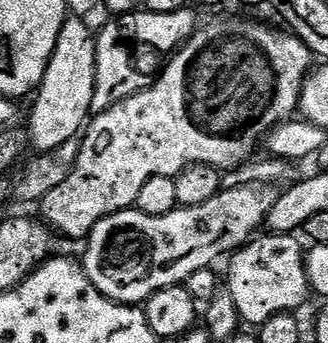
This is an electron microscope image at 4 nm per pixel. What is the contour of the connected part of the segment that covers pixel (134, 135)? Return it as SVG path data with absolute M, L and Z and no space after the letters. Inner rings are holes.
M218 17L215 21L208 22L207 25L199 24L195 28L193 35L167 60L171 61L167 65L165 62L161 66L160 72L153 78L153 80L155 79L154 85L148 86L147 89L145 87L139 88L131 93L130 96L124 98L123 101L117 101L110 109L106 109L102 113L94 113L91 116L80 137L78 158L74 164L74 170L70 172L68 179L64 179L64 183L60 183L60 187L56 187L53 191L48 191L48 195L44 195L44 199L40 202L40 209L42 209L41 220L51 230L57 231L59 234L62 232L66 237L85 239L94 230L96 223L100 223L100 219L137 206L140 187L144 187L144 183L150 177L175 178L190 165L210 165L216 170L227 171L249 162L255 156L253 153L257 143L259 145L263 138L271 133L277 125L291 120L299 112L298 101L302 98L302 84L306 82L307 76L312 69L312 64L310 65L310 60L312 60L310 48L299 37L295 37L293 32L285 32L277 33L276 30L268 29L258 21L244 21L240 17Z

